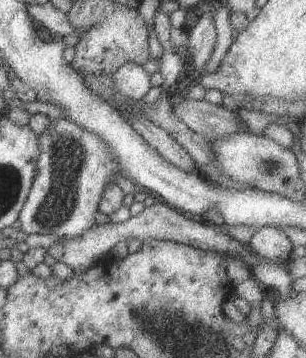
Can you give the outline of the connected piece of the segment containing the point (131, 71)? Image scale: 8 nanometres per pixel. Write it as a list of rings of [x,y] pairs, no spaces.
[[[123,64],[111,75],[111,78],[117,90],[121,90],[125,96],[135,101],[142,101],[143,96],[153,87],[151,74],[143,68],[143,65]]]

